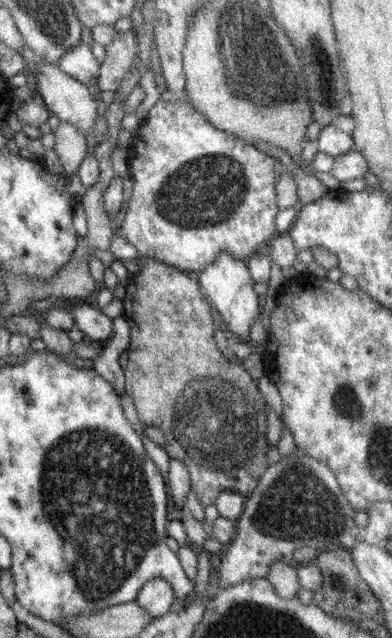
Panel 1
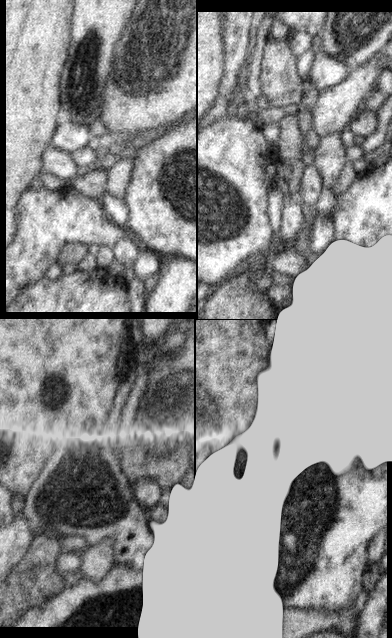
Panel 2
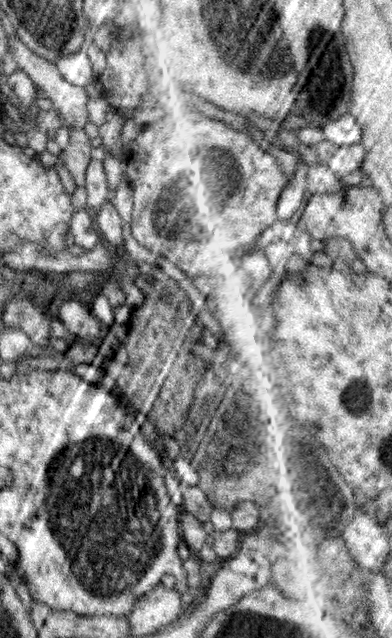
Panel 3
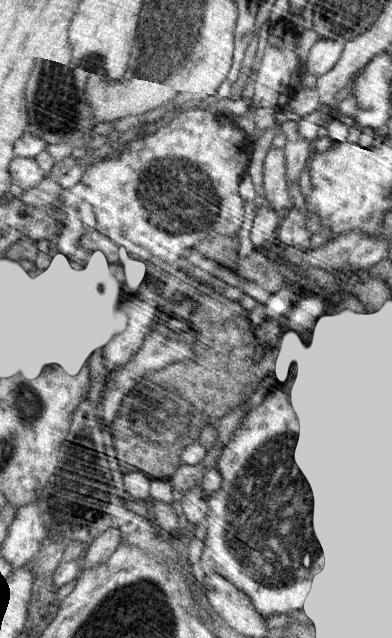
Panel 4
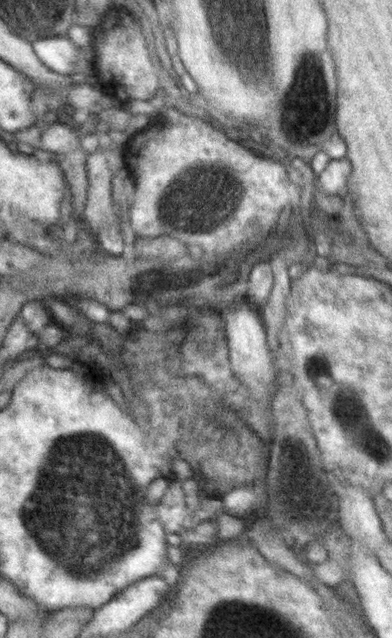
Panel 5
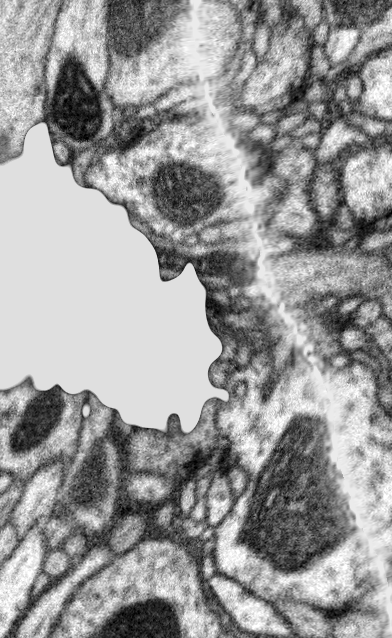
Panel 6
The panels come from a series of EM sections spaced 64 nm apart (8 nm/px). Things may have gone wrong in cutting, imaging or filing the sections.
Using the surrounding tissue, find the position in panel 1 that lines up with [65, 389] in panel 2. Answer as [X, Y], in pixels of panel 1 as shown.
[333, 399]

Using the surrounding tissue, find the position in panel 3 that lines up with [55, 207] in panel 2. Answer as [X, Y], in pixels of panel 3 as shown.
[350, 202]

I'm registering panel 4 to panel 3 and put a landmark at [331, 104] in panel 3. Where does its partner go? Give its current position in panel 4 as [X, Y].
[44, 118]

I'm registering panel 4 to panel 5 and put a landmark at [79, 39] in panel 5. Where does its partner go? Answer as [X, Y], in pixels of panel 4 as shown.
[310, 42]

